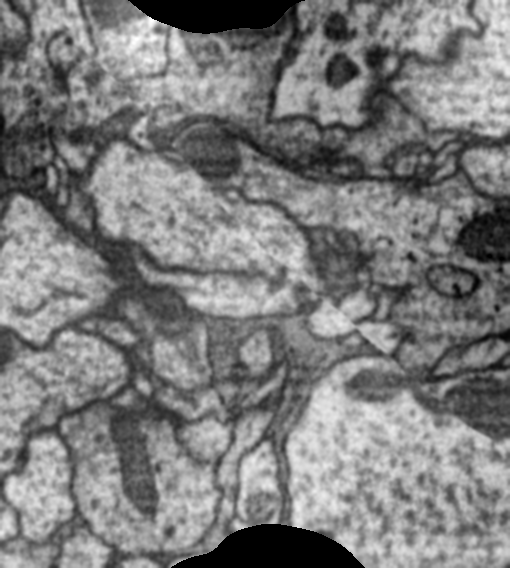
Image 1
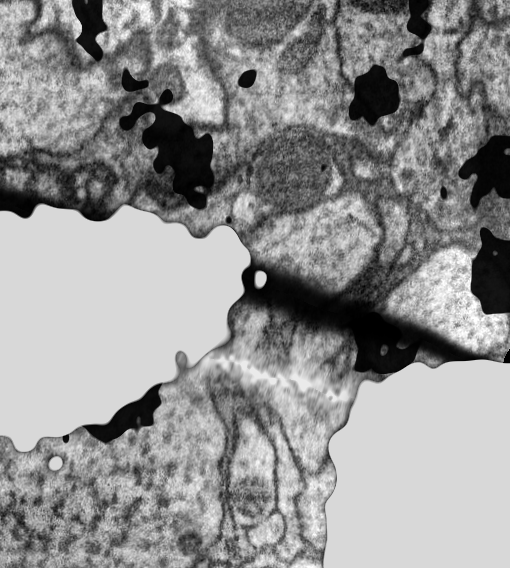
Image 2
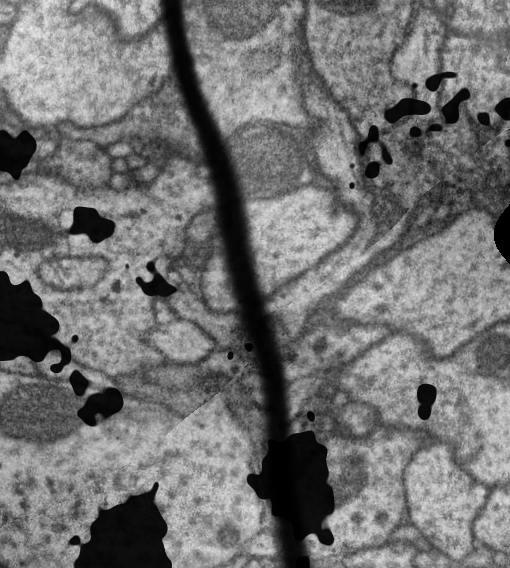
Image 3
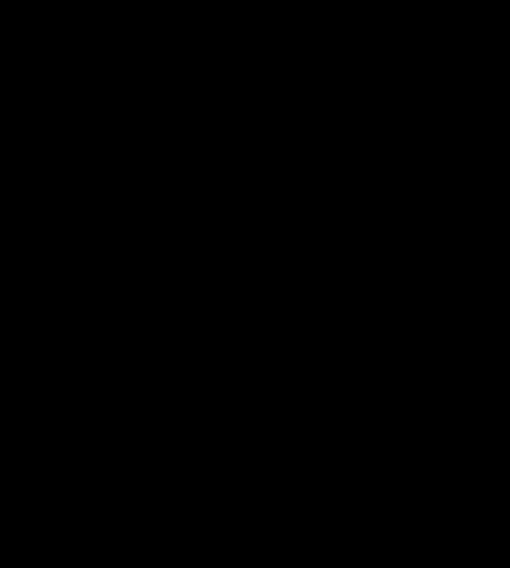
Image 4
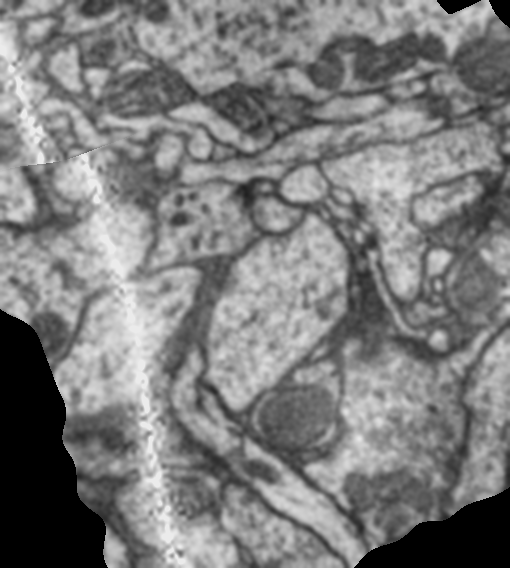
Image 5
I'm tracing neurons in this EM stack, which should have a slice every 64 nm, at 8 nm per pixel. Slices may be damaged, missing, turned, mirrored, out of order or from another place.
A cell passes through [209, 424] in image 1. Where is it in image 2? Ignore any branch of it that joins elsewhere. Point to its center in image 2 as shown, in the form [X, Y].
[312, 442]

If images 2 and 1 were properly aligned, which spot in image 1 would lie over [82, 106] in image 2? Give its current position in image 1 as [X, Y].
[421, 91]

